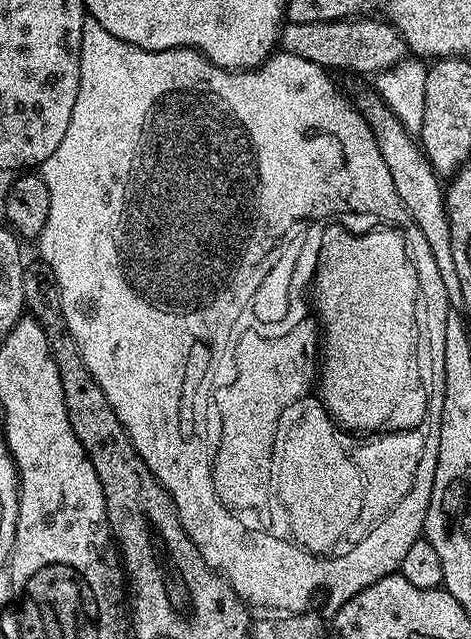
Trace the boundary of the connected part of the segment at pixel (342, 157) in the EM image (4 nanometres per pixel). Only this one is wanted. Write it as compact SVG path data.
M86 16L83 23L83 39L81 40L81 66L79 67L79 95L75 99L75 111L71 111L71 123L67 123L67 135L63 135L63 143L59 143L59 147L55 147L55 155L51 155L45 160L45 164L40 166L39 176L47 183L47 191L51 191L51 207L47 211L47 223L43 227L39 244L41 244L41 257L45 260L45 265L50 269L52 280L55 282L58 289L61 291L61 302L63 303L63 315L65 316L65 325L69 328L69 334L75 339L75 343L79 347L79 355L83 359L83 363L87 367L87 371L91 371L91 375L95 379L95 383L99 383L99 387L107 395L107 403L111 403L111 407L115 411L115 415L119 419L119 423L123 423L123 427L127 431L127 435L131 439L131 443L135 447L135 451L143 459L143 463L147 463L147 467L155 475L155 479L166 489L169 497L175 503L177 514L181 520L181 526L187 531L187 535L195 543L195 547L199 551L199 555L203 555L205 562L221 574L228 581L238 597L250 606L262 605L262 610L265 611L280 611L282 614L288 615L291 613L307 613L316 611L322 615L332 615L339 611L339 607L343 607L343 603L347 603L347 599L351 599L355 595L359 595L359 591L363 591L367 587L371 587L379 579L389 577L391 574L400 570L403 558L407 556L407 550L411 548L411 543L422 540L425 531L425 520L427 519L427 507L431 503L431 483L435 483L435 463L439 459L439 427L441 426L441 412L443 411L443 391L445 390L445 376L443 375L443 339L445 338L445 324L447 323L447 315L451 311L447 294L443 289L442 276L439 275L439 270L435 265L435 259L432 258L432 253L426 247L422 247L422 237L417 229L416 223L413 220L406 220L403 228L407 231L407 239L409 240L409 250L412 258L418 261L418 278L419 278L419 299L417 301L417 325L419 326L419 379L421 385L426 391L426 415L423 424L423 432L425 435L425 446L423 447L423 459L419 459L419 467L415 471L415 479L411 483L411 491L407 491L407 495L403 495L403 499L399 499L399 503L394 507L384 519L380 521L352 549L345 550L344 553L337 557L316 557L313 553L308 553L306 549L300 549L291 541L284 541L272 535L266 537L249 537L249 533L236 521L234 510L227 508L223 502L215 495L215 487L213 486L213 463L211 460L211 441L209 445L209 417L211 421L211 374L213 371L213 362L217 360L217 354L221 352L221 348L227 343L227 339L231 335L231 331L238 328L242 313L245 307L250 305L251 299L254 298L255 291L259 289L260 283L266 278L268 271L275 267L282 255L290 248L297 237L301 233L301 222L309 219L323 219L331 215L336 216L341 211L351 211L358 215L364 215L368 211L369 205L385 205L385 209L389 213L401 213L402 204L399 195L396 194L395 185L391 179L391 172L387 169L387 164L383 161L383 156L379 153L379 147L376 146L376 137L372 133L372 129L368 122L364 119L357 121L349 121L349 113L345 109L341 109L341 93L337 90L337 85L332 81L330 74L322 69L320 65L311 63L302 57L290 57L288 55L271 55L256 69L246 69L238 71L235 69L224 69L215 63L211 63L202 53L195 49L168 49L167 51L147 51L135 47L131 43L127 43L123 39L119 39L115 35L111 35L111 31L107 31L99 23L99 19L91 16Z

